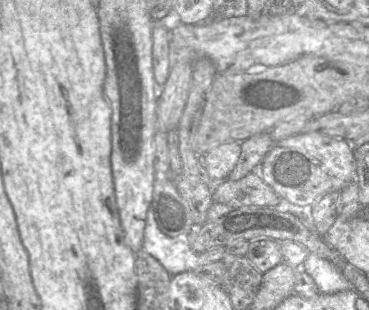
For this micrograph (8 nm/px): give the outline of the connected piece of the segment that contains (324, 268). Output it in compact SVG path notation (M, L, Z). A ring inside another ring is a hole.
M309 253L300 268L312 277L322 294L333 294L353 290L352 284L345 277L337 264Z

